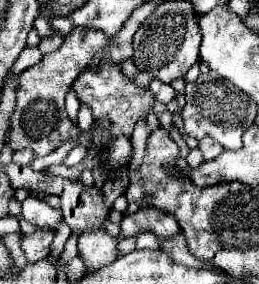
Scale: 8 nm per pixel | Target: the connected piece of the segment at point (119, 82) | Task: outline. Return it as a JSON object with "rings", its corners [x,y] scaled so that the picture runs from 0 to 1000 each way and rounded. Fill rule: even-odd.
{"rings":[[[398,218],[375,239],[328,239],[297,282],[274,296],[274,317],[297,331],[305,359],[328,366],[359,394],[359,423],[398,437],[421,423],[421,507],[436,507],[459,479],[483,479],[506,493],[514,458],[537,423],[568,423],[568,401],[591,380],[591,331],[568,310],[537,310],[514,296],[506,275],[483,275],[459,254],[452,225]]]}

